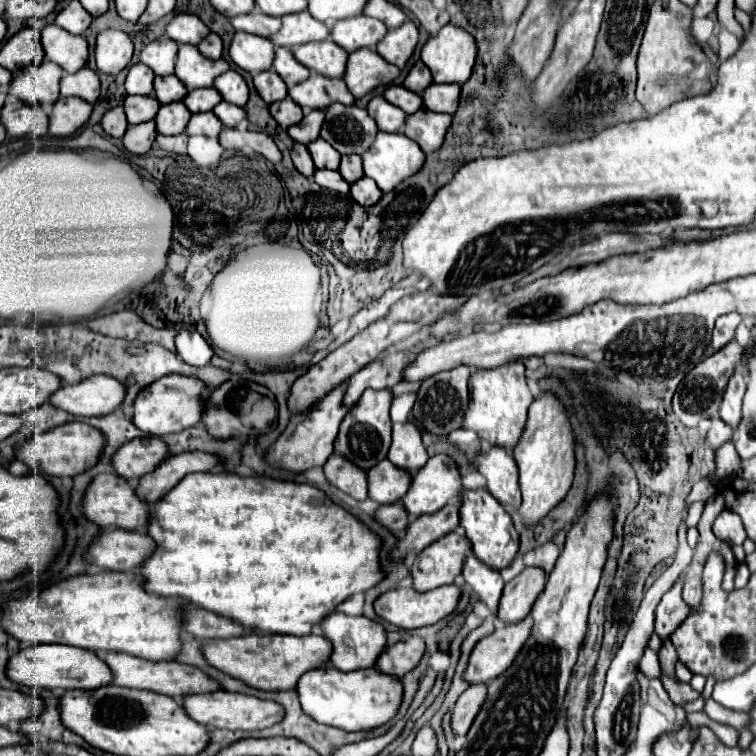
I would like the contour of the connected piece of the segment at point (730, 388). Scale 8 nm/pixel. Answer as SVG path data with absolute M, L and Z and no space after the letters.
M738 362L732 378L728 380L728 386L724 390L722 404L720 404L720 418L730 426L736 426L740 422L740 408L742 408L744 392L746 392L746 382L742 376L742 362Z

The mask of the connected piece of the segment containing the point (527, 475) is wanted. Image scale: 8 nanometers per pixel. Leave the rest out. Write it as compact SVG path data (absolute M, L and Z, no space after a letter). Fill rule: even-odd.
M544 394L542 398L532 402L526 428L518 444L514 446L514 460L520 470L522 492L522 504L516 508L516 514L522 528L532 528L540 524L546 514L560 504L574 478L574 436L562 404L550 394Z

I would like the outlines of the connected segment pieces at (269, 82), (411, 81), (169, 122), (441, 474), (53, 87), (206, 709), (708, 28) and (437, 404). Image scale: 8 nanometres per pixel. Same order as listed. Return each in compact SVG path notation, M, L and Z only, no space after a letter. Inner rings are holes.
M274 70L256 74L256 76L254 76L254 88L258 90L258 94L262 96L262 100L264 100L266 104L284 100L284 98L288 96L284 80L282 80Z
M418 60L412 70L408 72L408 76L404 78L404 88L416 92L416 94L422 94L420 90L424 90L426 86L432 84L432 76L430 76L430 70Z
M172 102L172 104L166 104L166 106L160 106L154 122L156 122L156 130L158 134L164 134L164 136L176 136L176 134L182 134L188 120L190 120L190 112L188 108L184 106L184 102Z
M432 456L414 476L406 496L402 496L402 506L414 518L420 514L434 514L442 510L452 498L460 494L460 474L454 462L444 456Z
M45 52L40 64L38 64L38 58L34 58L34 62L32 62L30 66L20 66L20 68L16 68L16 70L9 70L12 73L12 84L10 84L10 90L8 90L10 96L14 96L14 98L18 98L18 100L22 100L22 102L26 102L26 104L42 104L44 108L52 106L52 104L58 100L60 78L62 78L62 72L64 72L64 70L62 70L60 66L56 66L54 62L45 60L44 57Z
M216 690L208 694L188 694L182 698L182 708L190 714L192 720L208 728L226 728L226 730L262 730L282 720L282 706L270 700L260 700L246 694Z
M695 18L692 22L691 26L691 33L692 36L700 46L700 48L704 48L706 52L708 52L708 44L706 44L706 41L710 38L710 32L712 32L712 29L714 29L714 23L709 18Z
M456 366L452 370L440 372L428 380L422 382L418 394L416 394L416 402L412 408L412 416L414 420L422 422L424 430L436 436L448 436L450 432L462 428L464 422L464 412L468 408L468 378L470 378L470 368L468 366Z

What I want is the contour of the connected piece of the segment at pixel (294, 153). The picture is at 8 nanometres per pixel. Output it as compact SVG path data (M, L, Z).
M294 142L292 150L290 150L290 156L292 156L292 162L294 162L294 166L296 166L296 170L300 174L304 174L304 176L312 176L314 174L314 170L316 170L314 162L312 162L312 158L310 158L310 154L308 154L304 144L296 144Z

